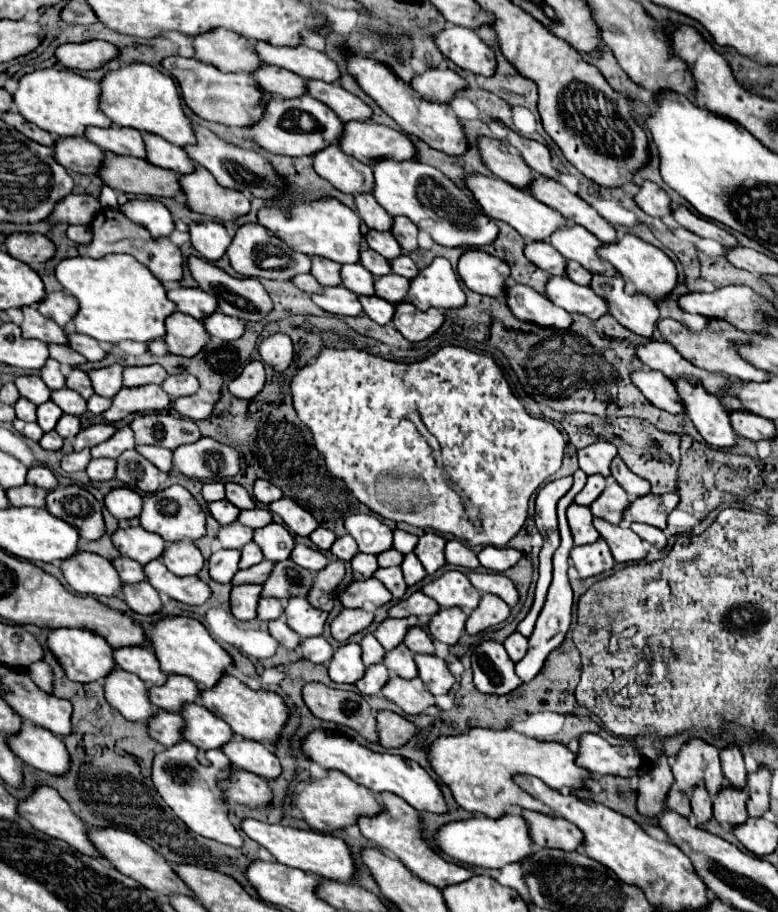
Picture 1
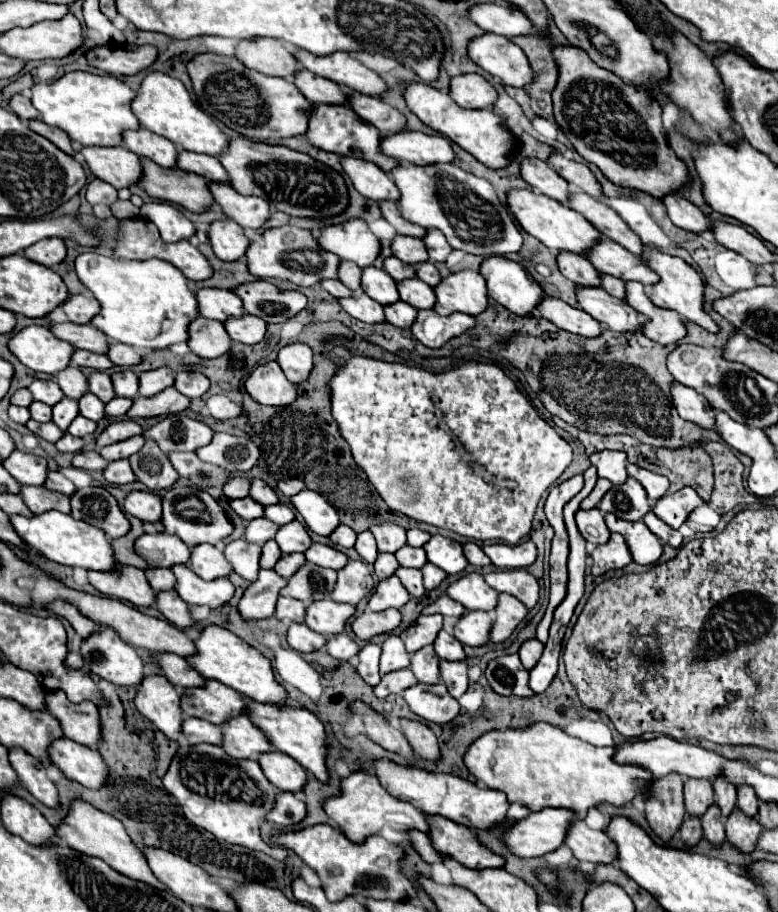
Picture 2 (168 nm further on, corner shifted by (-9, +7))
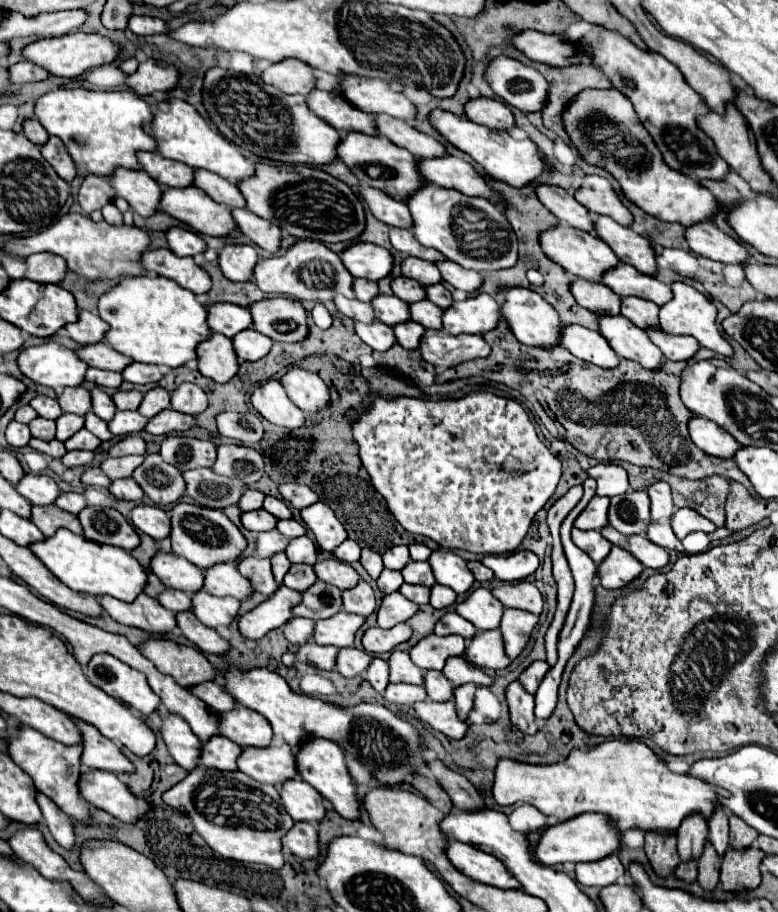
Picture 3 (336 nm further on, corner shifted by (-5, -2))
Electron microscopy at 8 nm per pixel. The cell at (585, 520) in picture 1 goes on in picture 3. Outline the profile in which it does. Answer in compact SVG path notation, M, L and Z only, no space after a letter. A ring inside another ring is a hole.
M572 528L572 540L574 540L574 544L580 548L580 550L584 550L596 564L598 562L602 562L606 556L608 556L608 552L610 552L610 548L612 548L612 544L610 542L606 542L606 538L602 538L602 534L598 532L598 530L578 530L578 528Z

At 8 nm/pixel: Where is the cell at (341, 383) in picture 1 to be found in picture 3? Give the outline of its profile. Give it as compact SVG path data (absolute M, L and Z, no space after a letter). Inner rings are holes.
M470 392L458 400L428 400L428 398L408 398L408 396L382 398L382 396L376 396L368 408L358 412L358 418L352 424L352 434L354 434L354 440L360 448L358 456L362 460L362 466L370 474L374 490L378 494L382 494L382 498L386 500L388 510L394 514L394 518L404 526L404 530L408 530L412 534L428 536L444 548L462 548L462 550L476 552L476 554L504 554L504 552L510 554L510 552L514 552L520 546L520 542L524 540L524 536L532 524L534 514L554 494L556 484L562 476L560 458L550 454L550 450L540 442L540 438L538 438L530 418L528 418L528 414L524 412L524 408L516 400L500 398L492 392Z

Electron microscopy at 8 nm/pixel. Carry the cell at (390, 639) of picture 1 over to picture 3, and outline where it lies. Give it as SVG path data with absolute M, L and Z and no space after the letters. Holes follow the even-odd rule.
M428 634L410 648L410 658L422 670L442 670L448 656L460 656L464 652L466 648L464 642L466 640L456 634L450 636Z

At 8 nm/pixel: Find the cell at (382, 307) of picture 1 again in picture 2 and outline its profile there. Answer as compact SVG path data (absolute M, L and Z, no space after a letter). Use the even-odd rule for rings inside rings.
M398 301L390 307L384 307L384 313L386 313L386 321L392 323L394 327L400 327L400 329L412 327L412 323L416 321L416 315L418 315L418 311L410 309L410 305L406 305L404 301Z

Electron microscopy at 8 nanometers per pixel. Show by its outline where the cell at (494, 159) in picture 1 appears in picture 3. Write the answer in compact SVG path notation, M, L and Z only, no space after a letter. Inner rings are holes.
M536 184L536 196L562 224L592 232L594 216L580 202L576 202L574 196L570 196L564 188L550 184Z

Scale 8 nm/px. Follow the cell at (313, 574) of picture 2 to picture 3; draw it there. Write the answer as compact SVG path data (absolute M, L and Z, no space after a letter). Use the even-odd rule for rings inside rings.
M316 580L310 590L302 592L302 602L294 606L292 616L304 616L310 620L330 618L342 608L342 592L322 580Z

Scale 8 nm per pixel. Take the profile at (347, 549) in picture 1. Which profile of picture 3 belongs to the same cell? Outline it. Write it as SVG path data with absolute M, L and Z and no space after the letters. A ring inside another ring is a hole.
M362 548L362 556L360 556L360 564L366 568L366 572L376 580L380 576L380 572L384 570L382 558L378 552L370 550L370 548Z

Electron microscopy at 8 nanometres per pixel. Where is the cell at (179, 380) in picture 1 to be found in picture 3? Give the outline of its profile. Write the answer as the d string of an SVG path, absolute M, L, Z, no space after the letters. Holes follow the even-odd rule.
M184 382L172 392L172 408L178 410L178 412L196 416L196 414L204 412L206 406L208 406L206 392L196 384Z

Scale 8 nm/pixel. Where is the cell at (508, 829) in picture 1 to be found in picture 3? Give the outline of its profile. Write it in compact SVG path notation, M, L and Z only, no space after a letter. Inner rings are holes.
M580 814L580 816L574 816L570 820L558 822L554 826L548 826L546 830L542 830L534 856L544 866L554 866L554 864L564 864L564 862L592 862L592 860L600 860L608 854L614 854L618 850L618 846L620 846L620 834L610 824L608 816Z

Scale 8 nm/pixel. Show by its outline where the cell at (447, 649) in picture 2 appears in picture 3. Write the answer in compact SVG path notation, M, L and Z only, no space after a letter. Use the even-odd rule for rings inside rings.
M454 656L454 658L448 658L446 660L446 666L444 666L444 676L454 682L454 686L460 686L460 684L468 684L468 682L474 682L476 686L490 686L492 684L492 678L486 676L478 666L470 664L466 658L462 656Z

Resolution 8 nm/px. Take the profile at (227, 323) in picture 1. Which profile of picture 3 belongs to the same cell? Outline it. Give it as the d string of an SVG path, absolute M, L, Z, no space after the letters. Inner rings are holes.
M248 328L248 330L242 330L238 332L234 338L232 338L232 344L234 344L234 350L238 354L240 360L260 360L264 358L270 348L272 348L272 340L268 336L262 336L260 332Z

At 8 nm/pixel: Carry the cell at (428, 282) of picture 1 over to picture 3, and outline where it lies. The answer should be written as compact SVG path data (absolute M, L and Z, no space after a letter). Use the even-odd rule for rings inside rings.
M478 292L466 300L454 300L442 312L442 328L448 334L482 334L496 328L498 318L498 302L490 294Z

